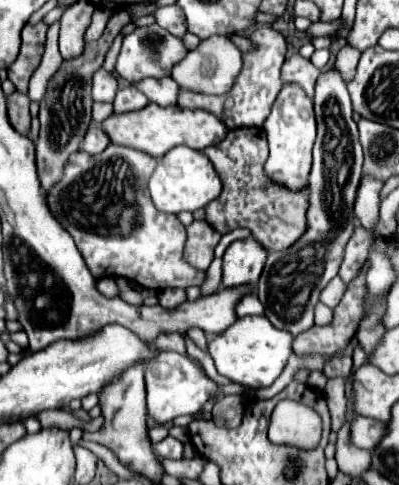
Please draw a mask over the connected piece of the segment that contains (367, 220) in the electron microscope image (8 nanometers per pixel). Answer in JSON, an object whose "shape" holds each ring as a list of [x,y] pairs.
{"shape":[[[363,176],[361,186],[357,190],[357,200],[355,200],[355,214],[361,220],[361,224],[373,232],[375,238],[379,238],[379,234],[375,232],[375,226],[379,221],[381,186],[383,182]]]}

